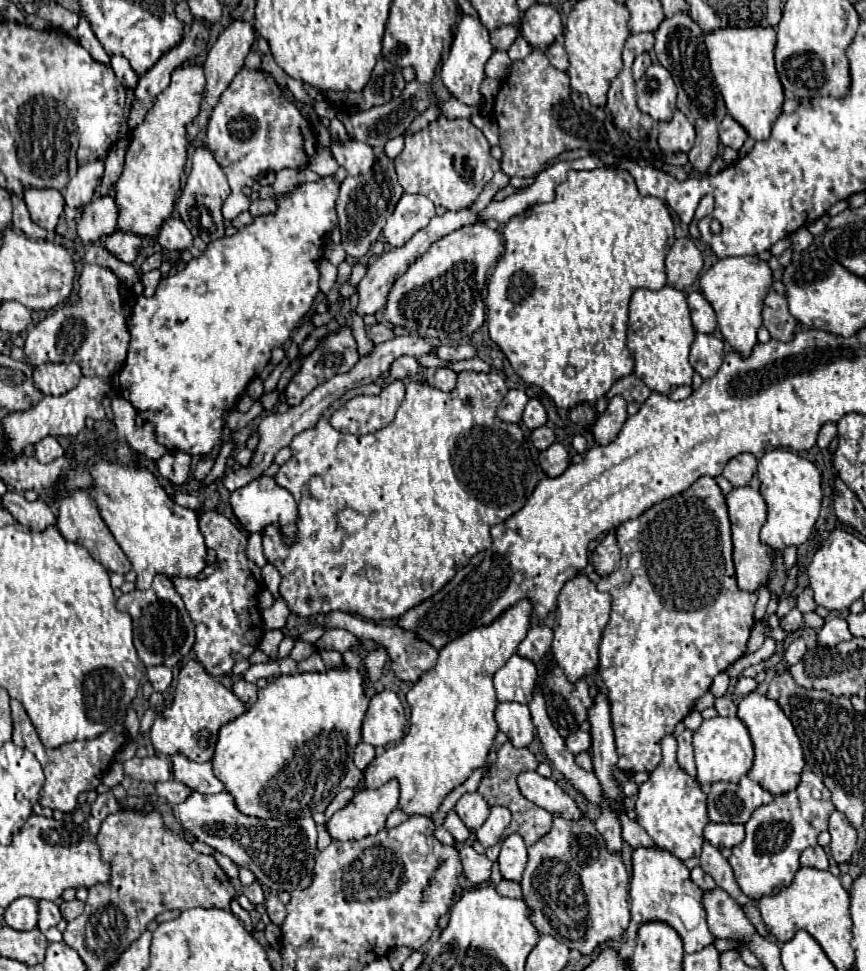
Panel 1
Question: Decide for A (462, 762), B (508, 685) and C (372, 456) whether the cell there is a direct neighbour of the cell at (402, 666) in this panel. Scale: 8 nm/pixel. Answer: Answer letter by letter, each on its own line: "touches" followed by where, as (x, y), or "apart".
A: touches (428, 670)
B: apart
C: touches (355, 615)

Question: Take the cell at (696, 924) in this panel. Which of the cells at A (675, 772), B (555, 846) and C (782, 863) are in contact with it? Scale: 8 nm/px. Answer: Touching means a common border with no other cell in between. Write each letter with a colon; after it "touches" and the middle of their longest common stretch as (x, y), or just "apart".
A: touches (670, 851)
B: touches (628, 898)
C: apart

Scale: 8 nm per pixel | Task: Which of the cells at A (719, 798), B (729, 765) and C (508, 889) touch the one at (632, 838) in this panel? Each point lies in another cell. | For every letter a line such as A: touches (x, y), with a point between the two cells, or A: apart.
A: apart
B: apart
C: apart

